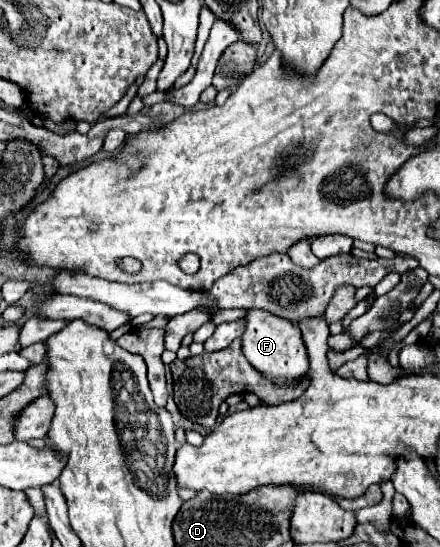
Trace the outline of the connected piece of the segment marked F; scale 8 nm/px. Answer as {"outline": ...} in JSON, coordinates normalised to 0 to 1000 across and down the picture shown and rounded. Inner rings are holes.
{"outline":[[[559,567],[555,589],[559,589],[559,603],[550,614],[555,651],[564,654],[568,665],[577,665],[577,673],[586,673],[605,687],[614,687],[609,695],[618,695],[627,702],[668,698],[700,680],[700,651],[695,651],[686,607],[673,592],[664,592],[645,581],[618,578],[600,567]]]}

